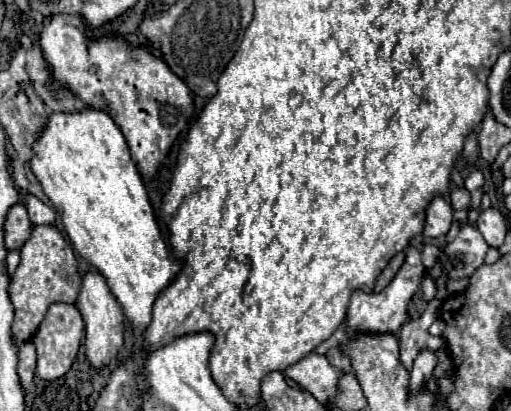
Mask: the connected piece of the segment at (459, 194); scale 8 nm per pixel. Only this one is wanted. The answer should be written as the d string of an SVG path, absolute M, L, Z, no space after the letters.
M456 188L452 194L450 194L450 204L454 210L460 210L460 208L468 208L470 204L470 192L466 188Z

